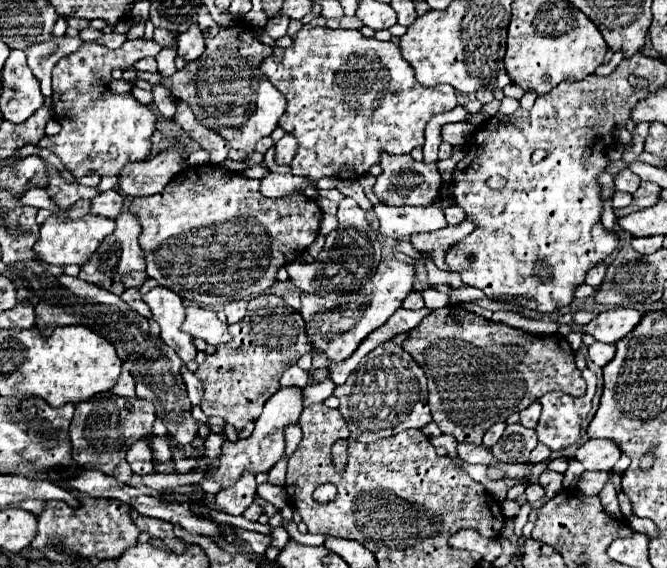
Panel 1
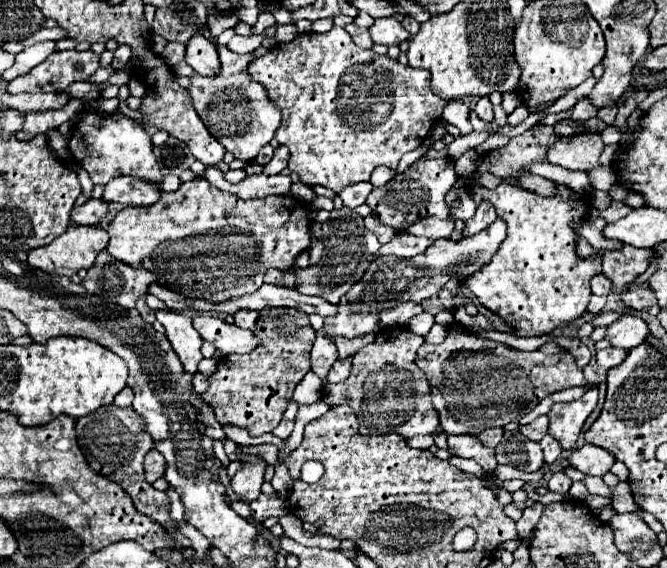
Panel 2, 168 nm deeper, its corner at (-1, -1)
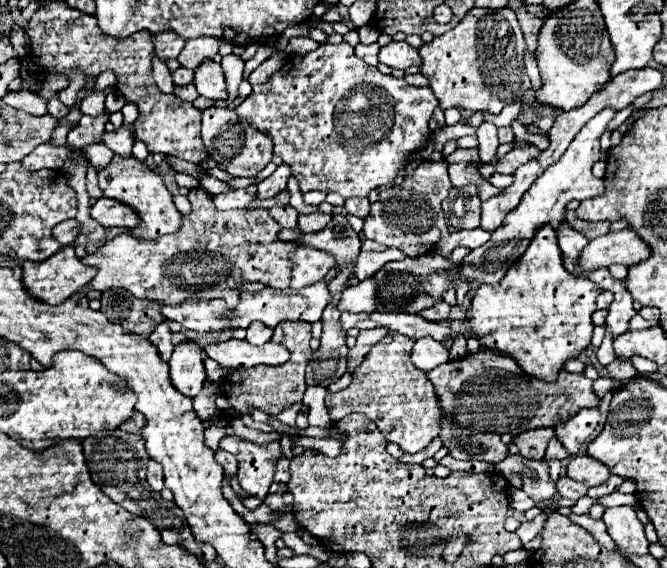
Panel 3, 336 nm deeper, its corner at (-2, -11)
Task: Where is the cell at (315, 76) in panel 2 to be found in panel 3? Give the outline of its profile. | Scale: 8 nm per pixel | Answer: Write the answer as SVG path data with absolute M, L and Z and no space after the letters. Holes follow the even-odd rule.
M344 41L338 45L324 43L304 57L288 57L284 67L276 71L266 83L254 85L252 95L236 107L236 115L254 129L272 137L274 153L290 165L302 193L336 191L348 199L368 197L368 193L378 185L394 183L404 157L430 141L432 133L428 129L428 119L436 107L438 99L434 99L430 87L412 87L404 79L382 75L376 67L370 67L358 59L354 49ZM354 93L362 97L358 99L360 105L356 107L348 101Z

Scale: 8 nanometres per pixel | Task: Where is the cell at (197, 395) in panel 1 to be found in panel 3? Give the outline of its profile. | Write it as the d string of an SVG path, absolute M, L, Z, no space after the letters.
M216 451L216 461L224 467L224 473L226 473L226 479L230 481L234 475L236 475L236 471L238 471L238 461L230 455L230 453L224 453L224 451Z

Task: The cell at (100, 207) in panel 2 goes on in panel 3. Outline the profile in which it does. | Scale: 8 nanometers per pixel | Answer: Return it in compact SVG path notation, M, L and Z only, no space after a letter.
M68 219L68 221L58 223L58 225L54 227L52 235L54 235L54 239L58 239L62 245L70 245L72 239L78 235L78 231L80 231L80 223L78 223L76 219Z

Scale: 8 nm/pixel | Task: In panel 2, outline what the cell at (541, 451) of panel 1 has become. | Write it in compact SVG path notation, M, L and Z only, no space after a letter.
M545 435L541 441L539 441L543 453L545 453L545 465L551 465L559 455L561 455L561 445L551 437L551 435Z

